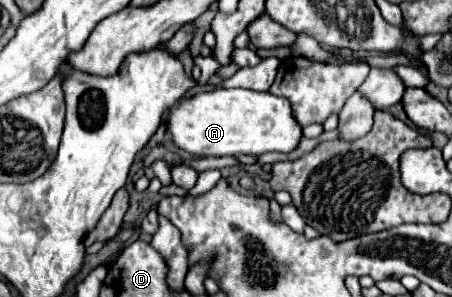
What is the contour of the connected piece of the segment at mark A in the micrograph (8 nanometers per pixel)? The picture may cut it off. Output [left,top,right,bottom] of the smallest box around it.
[167,88,303,156]

